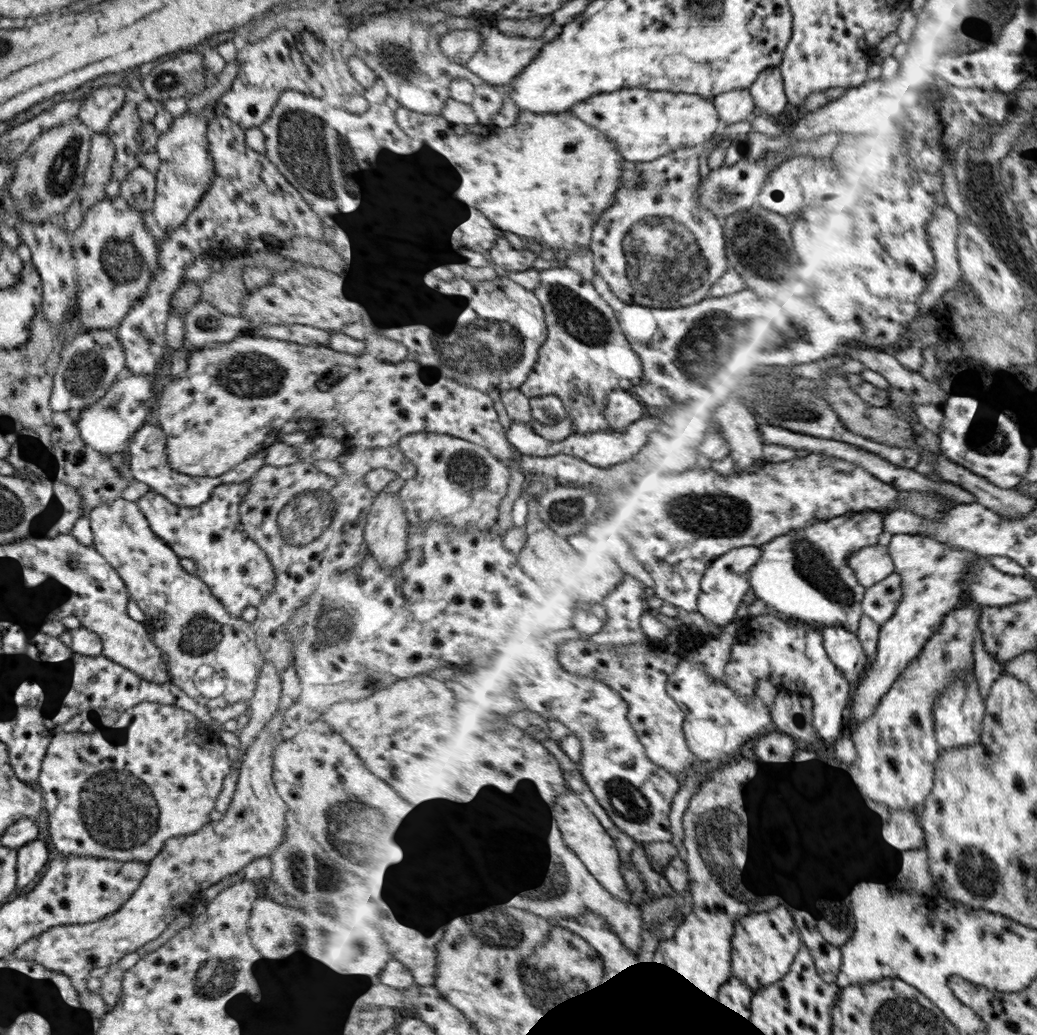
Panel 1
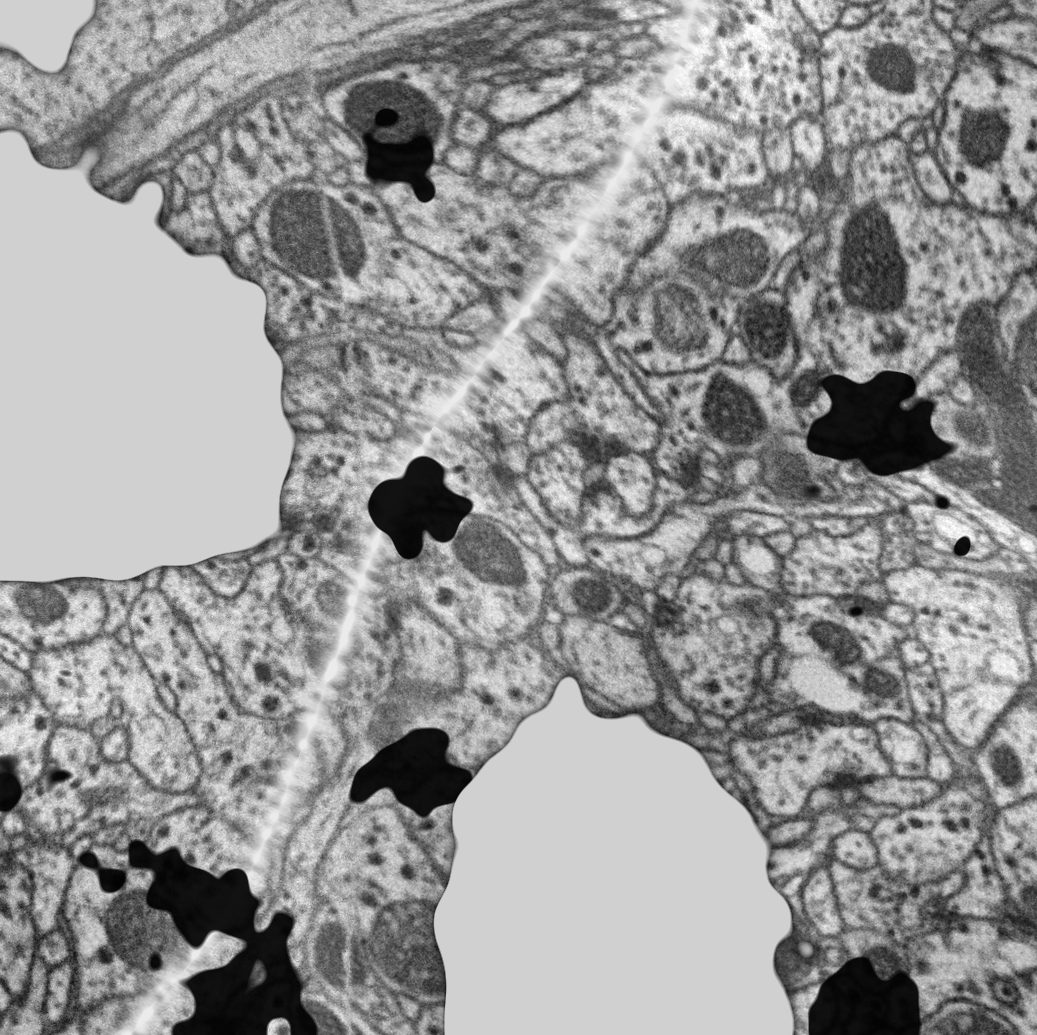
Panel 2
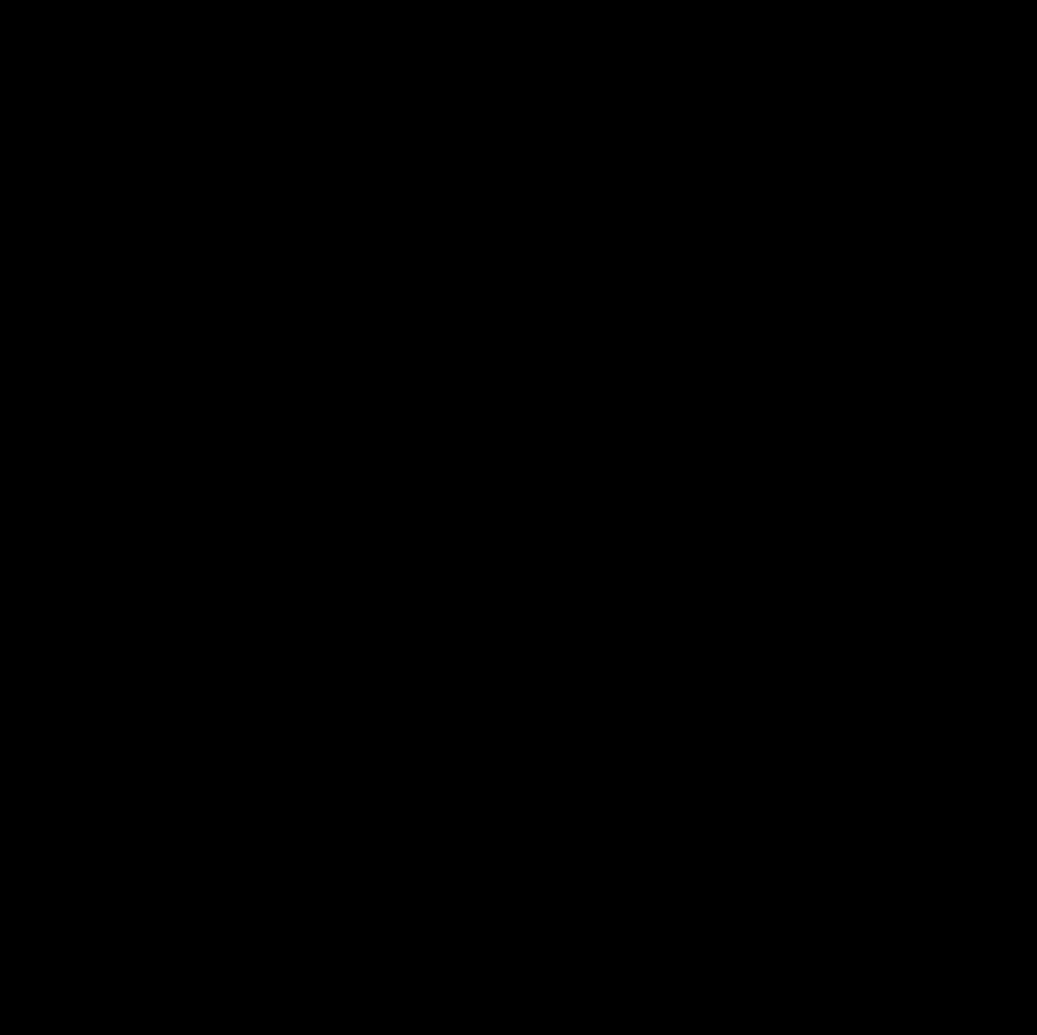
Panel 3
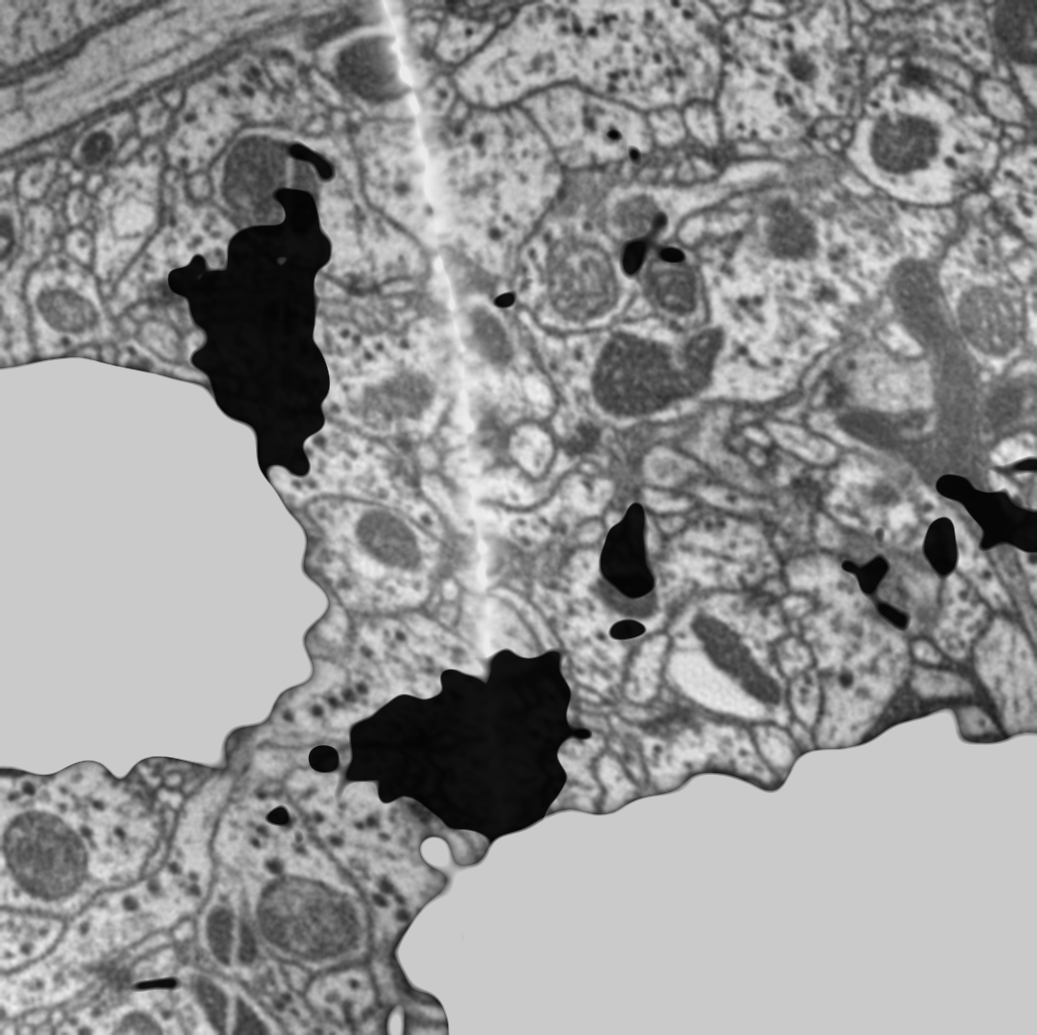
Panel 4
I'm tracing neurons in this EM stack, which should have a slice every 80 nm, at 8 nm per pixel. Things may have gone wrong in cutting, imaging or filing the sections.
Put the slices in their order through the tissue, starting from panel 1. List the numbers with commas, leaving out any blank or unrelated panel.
1, 4, 2

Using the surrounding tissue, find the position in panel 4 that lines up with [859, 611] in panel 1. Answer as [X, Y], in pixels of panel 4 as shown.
[786, 706]

